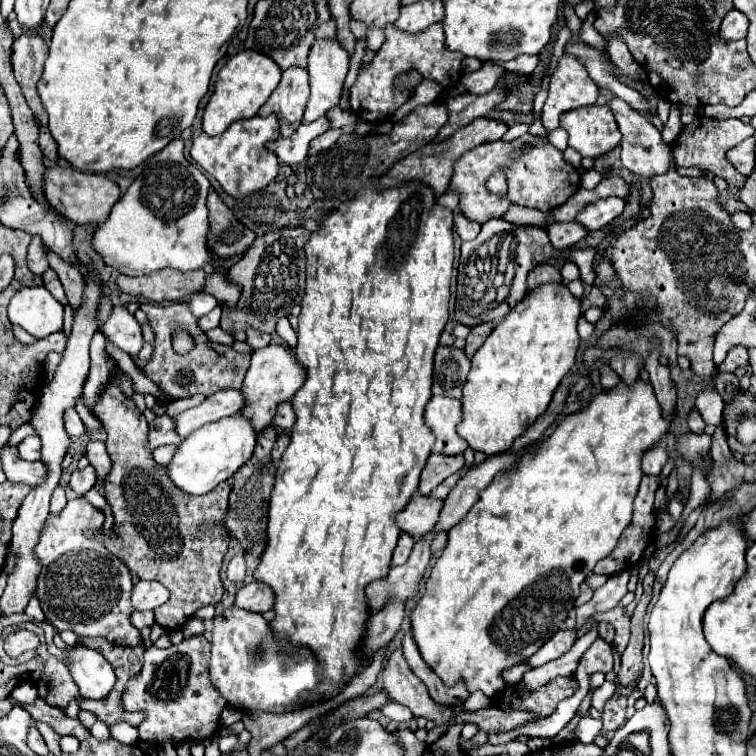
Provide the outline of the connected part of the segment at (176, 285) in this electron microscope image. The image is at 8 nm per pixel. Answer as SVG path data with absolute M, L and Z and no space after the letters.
M205 268L201 272L189 272L185 276L183 272L173 272L173 270L161 270L161 272L151 272L141 278L117 276L117 286L121 292L147 300L147 302L163 302L163 300L181 300L187 298L195 292L201 290L201 284L205 284L207 272L213 268Z

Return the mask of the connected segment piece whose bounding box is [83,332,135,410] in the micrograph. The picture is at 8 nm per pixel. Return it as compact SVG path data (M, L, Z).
M95 332L93 340L91 340L91 372L89 372L89 380L85 382L85 392L83 392L85 406L89 410L93 410L93 406L99 400L99 396L115 380L119 380L119 388L132 401L135 393L133 380L119 368L119 364L107 352L105 336L101 332Z

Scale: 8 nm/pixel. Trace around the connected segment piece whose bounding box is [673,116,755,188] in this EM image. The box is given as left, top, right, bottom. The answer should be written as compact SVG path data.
M695 116L695 120L689 126L683 126L681 134L673 142L673 154L675 154L677 166L701 166L707 172L713 172L713 174L725 178L731 188L741 188L745 184L745 176L741 176L737 172L737 168L733 168L733 164L727 160L727 152L731 148L735 148L741 140L745 140L747 136L753 136L753 134L755 134L755 130L751 128L751 124L743 124L741 118L719 120L719 118Z

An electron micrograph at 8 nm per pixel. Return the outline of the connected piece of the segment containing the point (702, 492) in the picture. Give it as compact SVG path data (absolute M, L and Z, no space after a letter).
M695 468L693 476L691 476L691 494L689 494L689 502L685 504L685 512L689 514L691 510L695 510L697 506L701 506L711 494L711 488L705 480L705 470L703 468Z

